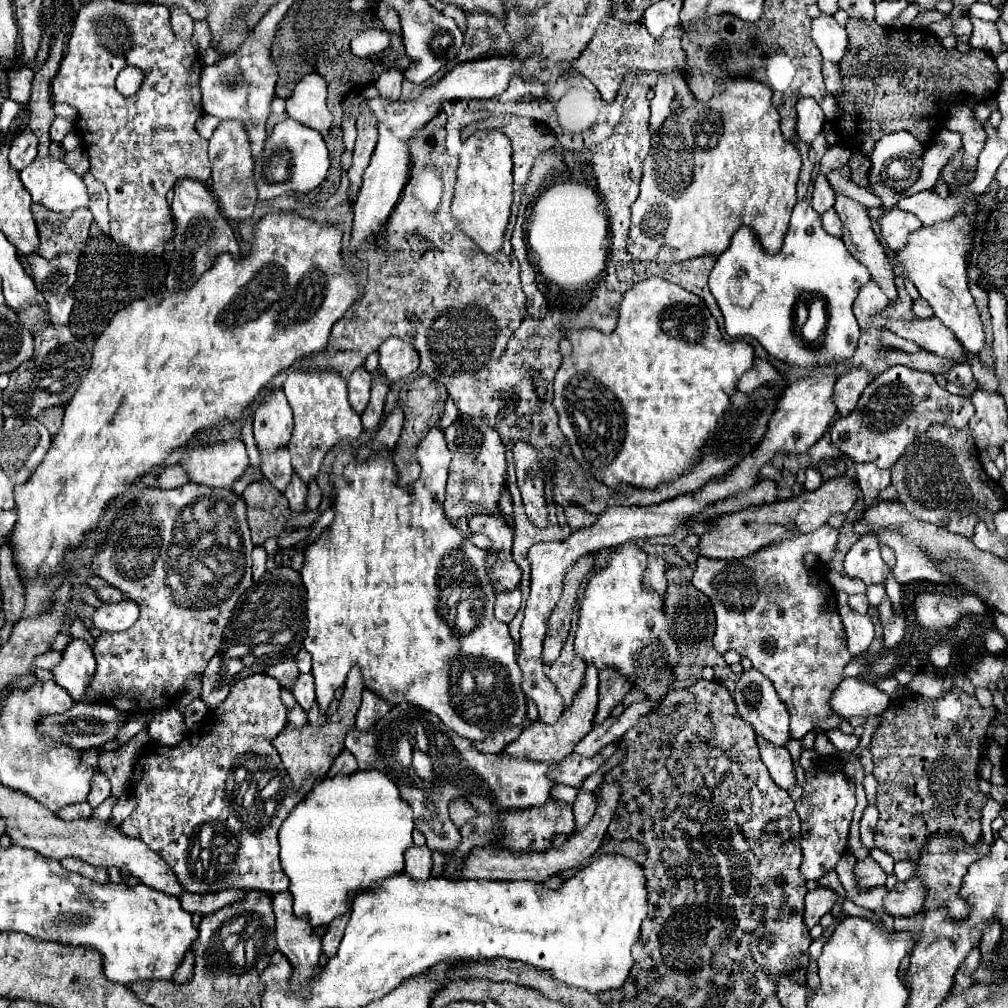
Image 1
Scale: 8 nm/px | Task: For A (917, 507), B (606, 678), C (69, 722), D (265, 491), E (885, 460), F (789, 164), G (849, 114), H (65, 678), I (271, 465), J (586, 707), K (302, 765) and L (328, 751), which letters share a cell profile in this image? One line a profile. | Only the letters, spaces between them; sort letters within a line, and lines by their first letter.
A
B
C
D
E
F
G
H
I
J
K L

